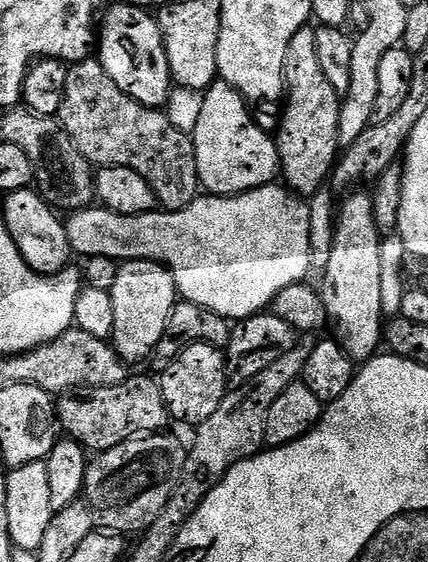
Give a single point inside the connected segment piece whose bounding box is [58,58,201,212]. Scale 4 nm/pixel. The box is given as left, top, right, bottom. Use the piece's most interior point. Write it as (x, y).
(108, 127)

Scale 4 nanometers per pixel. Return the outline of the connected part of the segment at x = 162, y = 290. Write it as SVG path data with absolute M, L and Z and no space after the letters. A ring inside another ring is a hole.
M125 260L117 267L110 291L114 302L114 330L110 343L125 364L135 366L156 351L166 322L170 322L170 314L178 303L176 283L171 270L163 264L153 260Z

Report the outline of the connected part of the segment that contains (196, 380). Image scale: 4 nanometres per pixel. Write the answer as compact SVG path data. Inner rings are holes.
M189 344L174 359L163 365L158 383L162 398L173 421L198 426L218 410L222 398L229 391L228 374L224 366L225 353L209 344Z

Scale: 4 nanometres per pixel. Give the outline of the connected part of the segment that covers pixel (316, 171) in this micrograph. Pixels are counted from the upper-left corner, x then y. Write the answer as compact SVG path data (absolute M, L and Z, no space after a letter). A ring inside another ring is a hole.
M306 26L290 38L290 50L286 50L284 83L286 103L282 108L279 125L274 133L276 149L280 155L280 172L283 183L297 197L311 198L325 187L338 160L340 95L330 86L322 65L318 62L318 50L314 50L316 28Z

